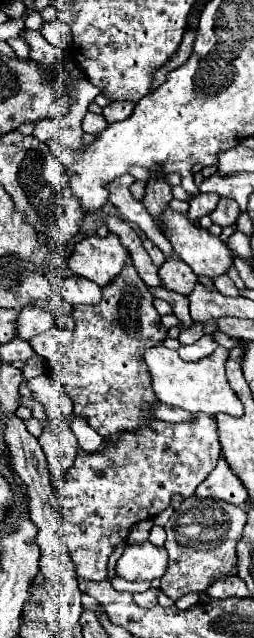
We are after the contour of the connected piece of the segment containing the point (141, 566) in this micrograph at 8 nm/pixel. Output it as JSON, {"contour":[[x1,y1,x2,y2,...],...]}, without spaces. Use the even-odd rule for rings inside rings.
{"contour":[[150,541,128,543,116,563,116,573,126,581,154,581,164,575,168,567,168,551]]}

